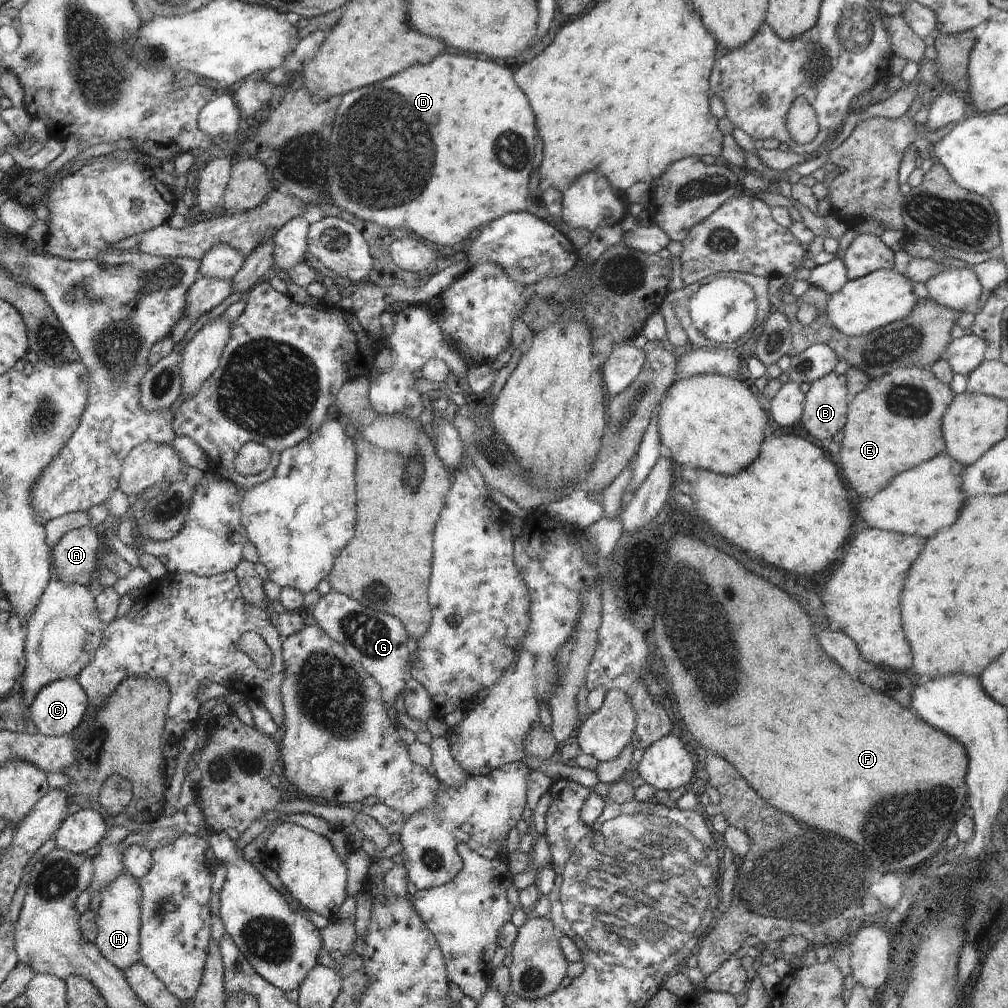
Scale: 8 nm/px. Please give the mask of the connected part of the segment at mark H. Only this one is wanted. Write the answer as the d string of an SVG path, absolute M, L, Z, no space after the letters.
M124 871L112 884L102 890L99 908L96 910L98 927L95 945L102 956L119 968L123 974L126 969L141 962L139 934L141 927L142 889L137 878Z

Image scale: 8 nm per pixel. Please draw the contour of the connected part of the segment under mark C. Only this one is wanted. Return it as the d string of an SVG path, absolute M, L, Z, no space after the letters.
M76 678L60 679L38 692L31 704L31 721L42 734L69 735L85 718L87 704Z

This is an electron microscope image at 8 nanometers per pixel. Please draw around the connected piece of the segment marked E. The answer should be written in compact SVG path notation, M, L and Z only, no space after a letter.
M900 367L870 380L861 393L849 398L847 423L842 430L844 438L840 443L840 452L834 456L846 485L864 497L871 497L888 488L897 474L944 454L945 438L941 420L954 397L951 386L941 383L928 368Z

